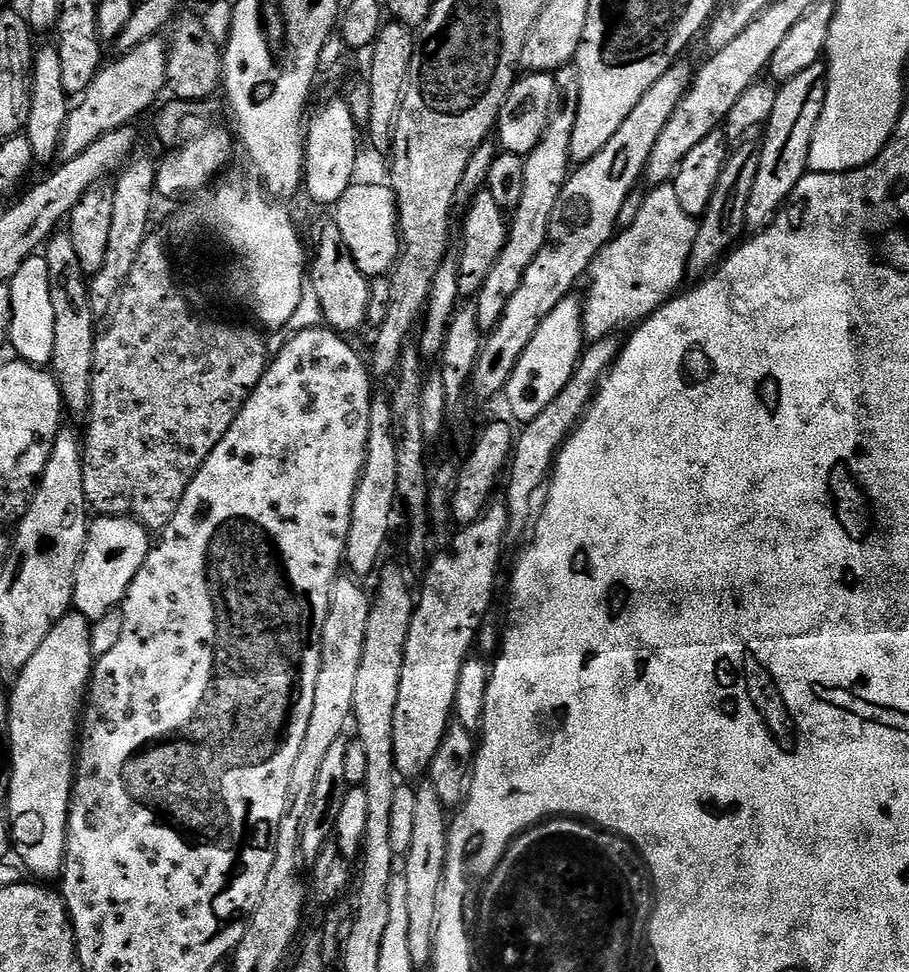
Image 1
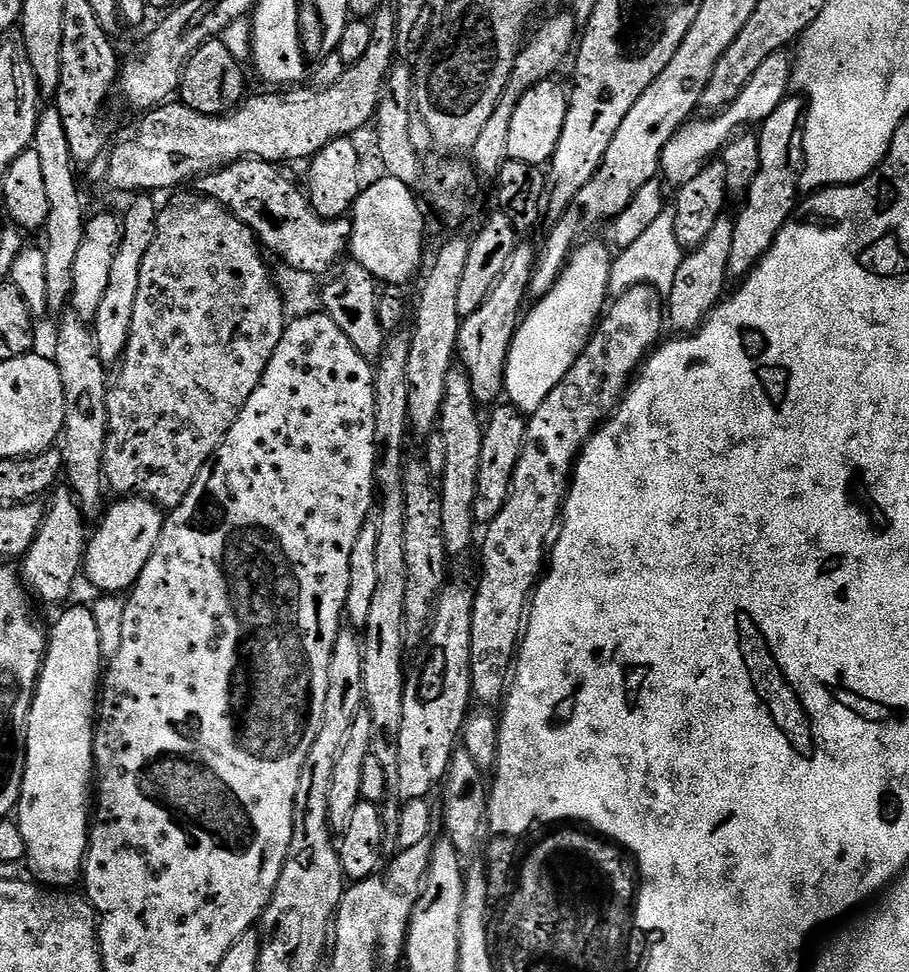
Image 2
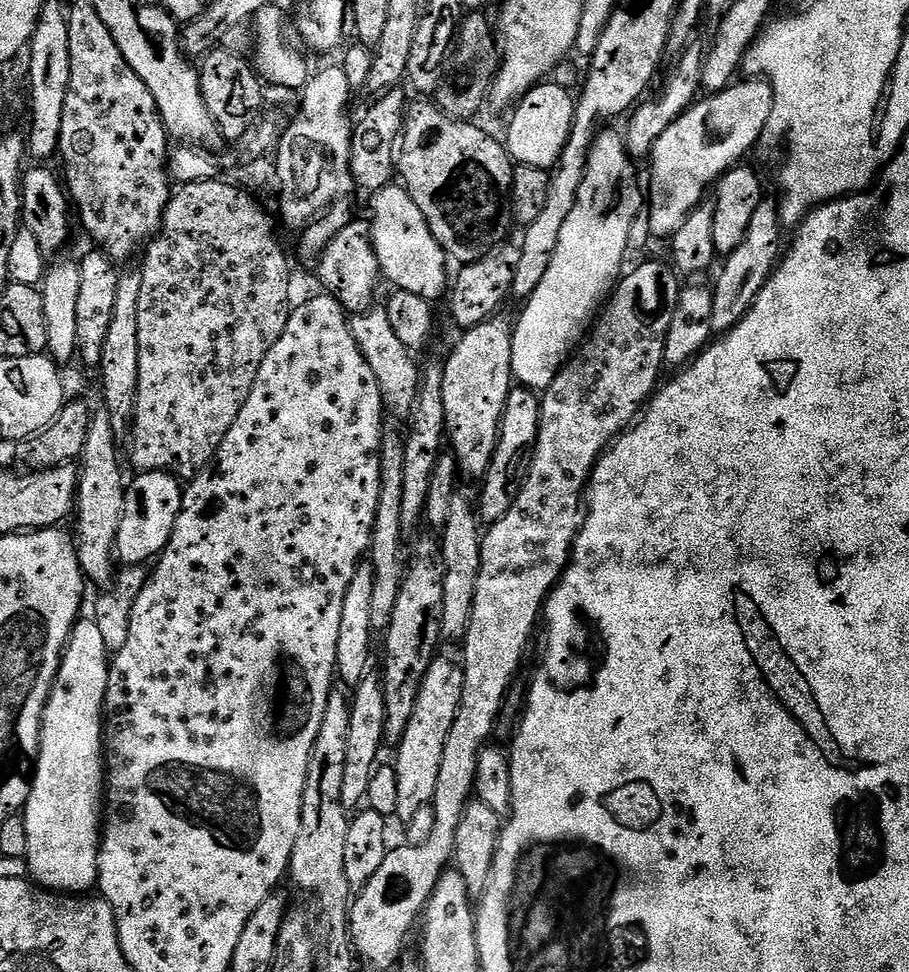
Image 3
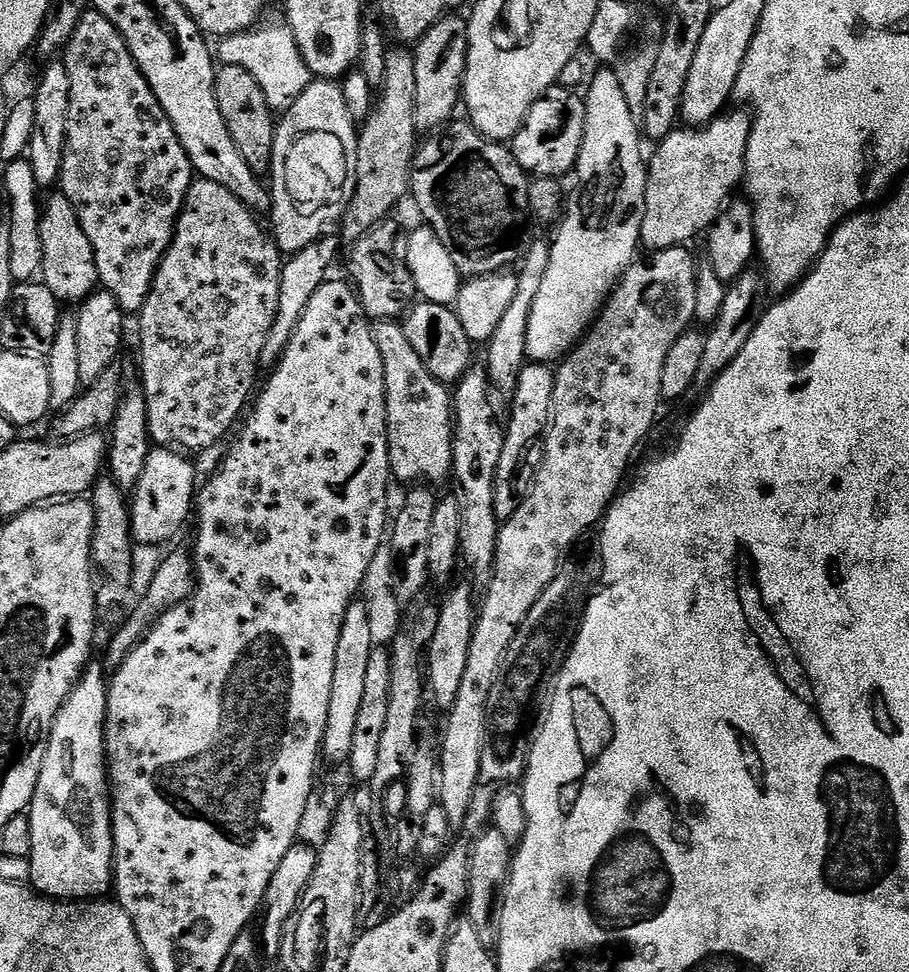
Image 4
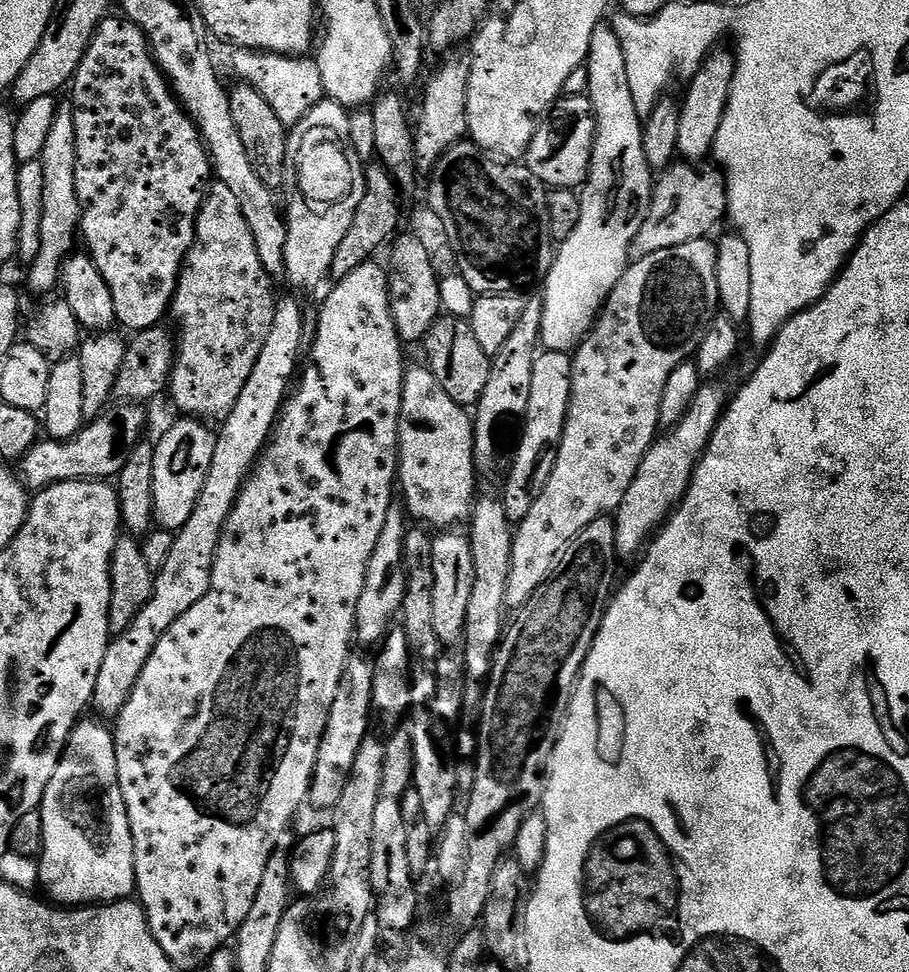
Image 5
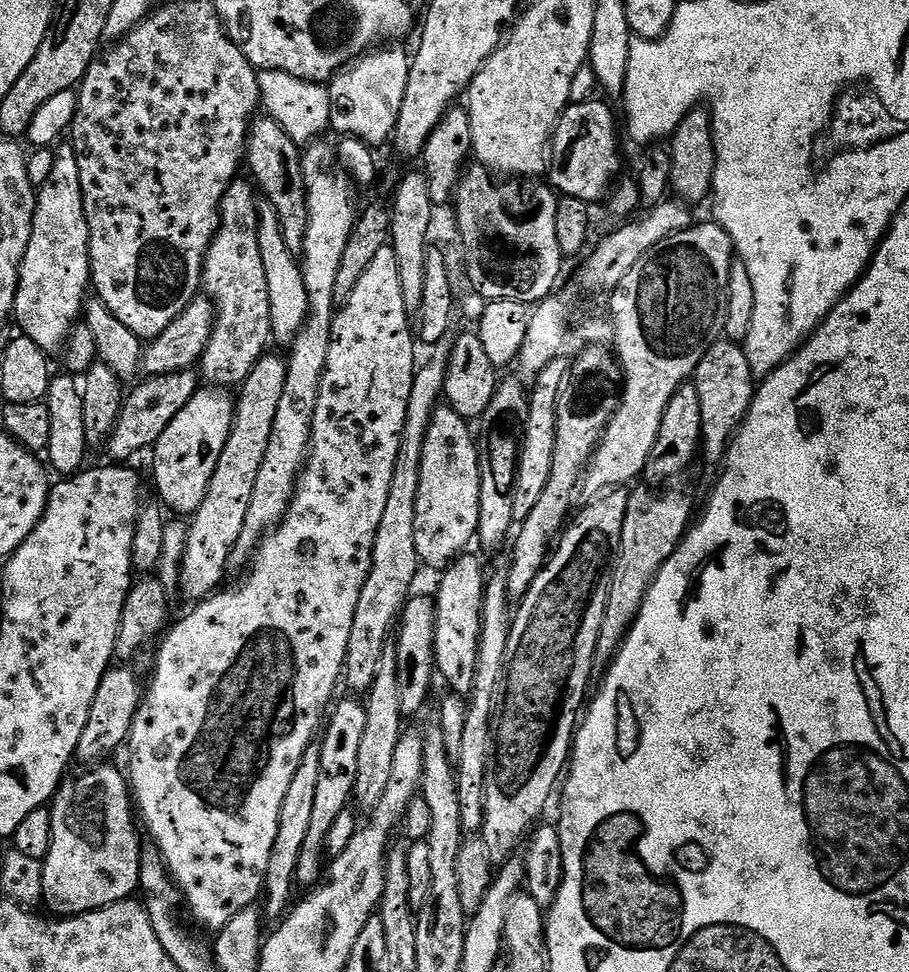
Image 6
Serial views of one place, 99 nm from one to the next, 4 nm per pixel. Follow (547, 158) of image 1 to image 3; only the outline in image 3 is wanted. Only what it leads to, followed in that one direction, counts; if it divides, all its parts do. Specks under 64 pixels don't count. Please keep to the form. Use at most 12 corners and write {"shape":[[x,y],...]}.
{"shape":[[513,321],[459,333],[443,361],[444,430],[483,481],[514,387]]}

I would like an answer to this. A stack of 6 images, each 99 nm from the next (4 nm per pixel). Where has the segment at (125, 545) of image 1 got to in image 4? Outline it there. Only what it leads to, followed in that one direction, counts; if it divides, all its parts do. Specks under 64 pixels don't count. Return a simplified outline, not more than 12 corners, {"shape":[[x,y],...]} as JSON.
{"shape":[[153,447],[130,498],[132,539],[167,545],[198,496],[187,455]]}

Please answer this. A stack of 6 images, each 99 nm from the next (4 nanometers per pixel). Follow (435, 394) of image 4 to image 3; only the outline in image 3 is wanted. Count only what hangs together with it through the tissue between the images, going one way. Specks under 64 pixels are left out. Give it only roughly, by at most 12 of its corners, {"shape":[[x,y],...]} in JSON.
{"shape":[[387,307],[355,313],[352,333],[385,413],[411,417],[421,365]]}

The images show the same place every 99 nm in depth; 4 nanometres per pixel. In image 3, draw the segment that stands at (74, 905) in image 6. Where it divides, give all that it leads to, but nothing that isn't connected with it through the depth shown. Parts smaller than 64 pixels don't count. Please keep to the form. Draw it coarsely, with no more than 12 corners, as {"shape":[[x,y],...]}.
{"shape":[[76,621],[22,809],[28,876],[97,887],[110,653]]}

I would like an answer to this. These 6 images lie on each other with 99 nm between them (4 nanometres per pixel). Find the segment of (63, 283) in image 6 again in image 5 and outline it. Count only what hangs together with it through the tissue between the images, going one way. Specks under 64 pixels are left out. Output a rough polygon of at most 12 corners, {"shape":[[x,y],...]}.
{"shape":[[71,103],[57,107],[42,162],[42,224],[28,284],[48,294],[80,231]]}

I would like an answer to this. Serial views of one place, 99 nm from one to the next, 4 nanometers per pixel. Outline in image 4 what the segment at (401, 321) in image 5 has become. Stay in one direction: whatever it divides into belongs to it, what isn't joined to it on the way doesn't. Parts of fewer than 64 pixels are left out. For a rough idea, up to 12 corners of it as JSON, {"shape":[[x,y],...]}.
{"shape":[[379,224],[347,275],[373,322],[399,321],[418,293],[402,236]]}

